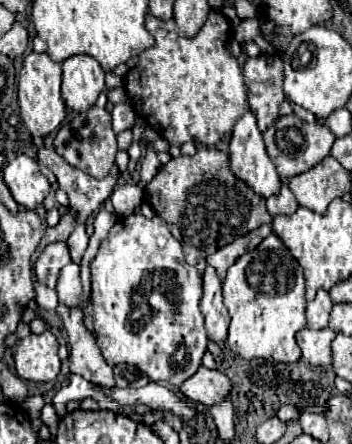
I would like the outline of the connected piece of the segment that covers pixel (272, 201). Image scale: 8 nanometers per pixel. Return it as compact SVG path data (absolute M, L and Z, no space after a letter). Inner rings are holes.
M282 181L282 187L276 195L266 199L266 205L268 205L268 211L270 211L272 217L280 215L280 213L294 213L298 209L298 201L296 201L296 197L290 191L286 181Z

